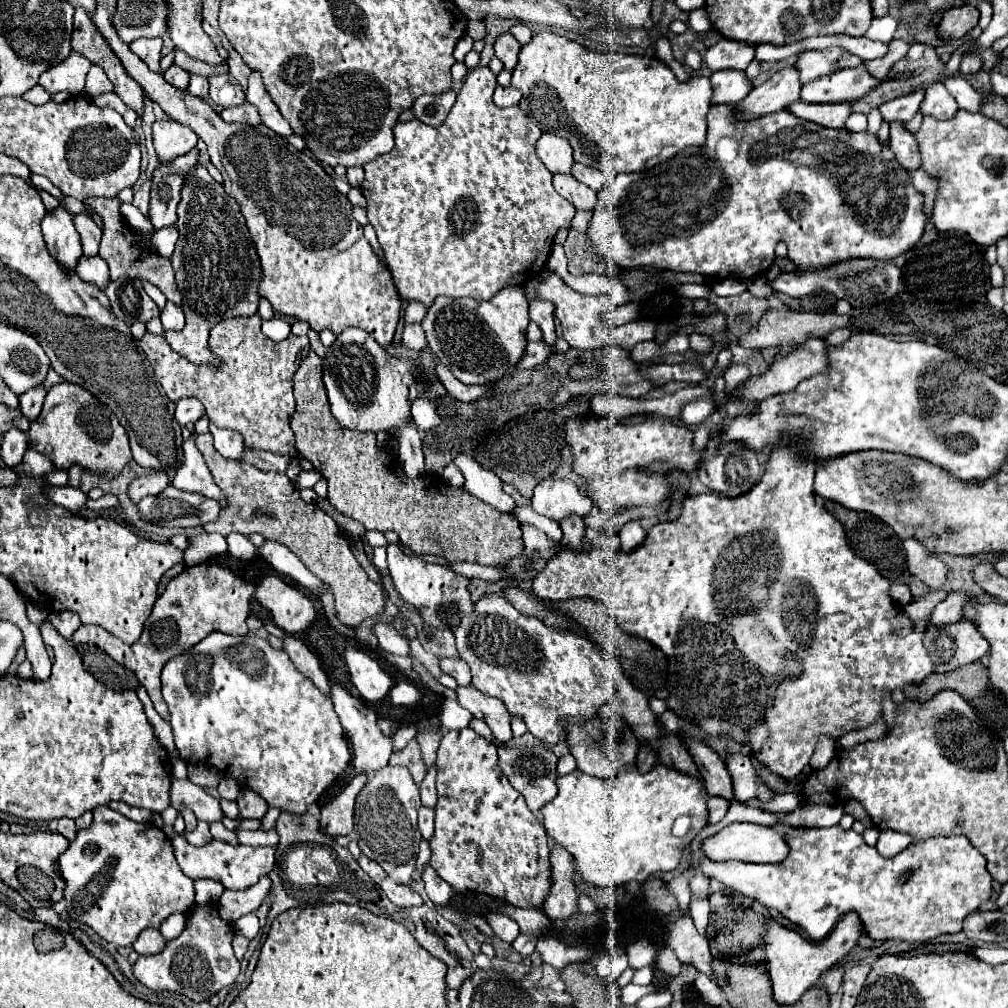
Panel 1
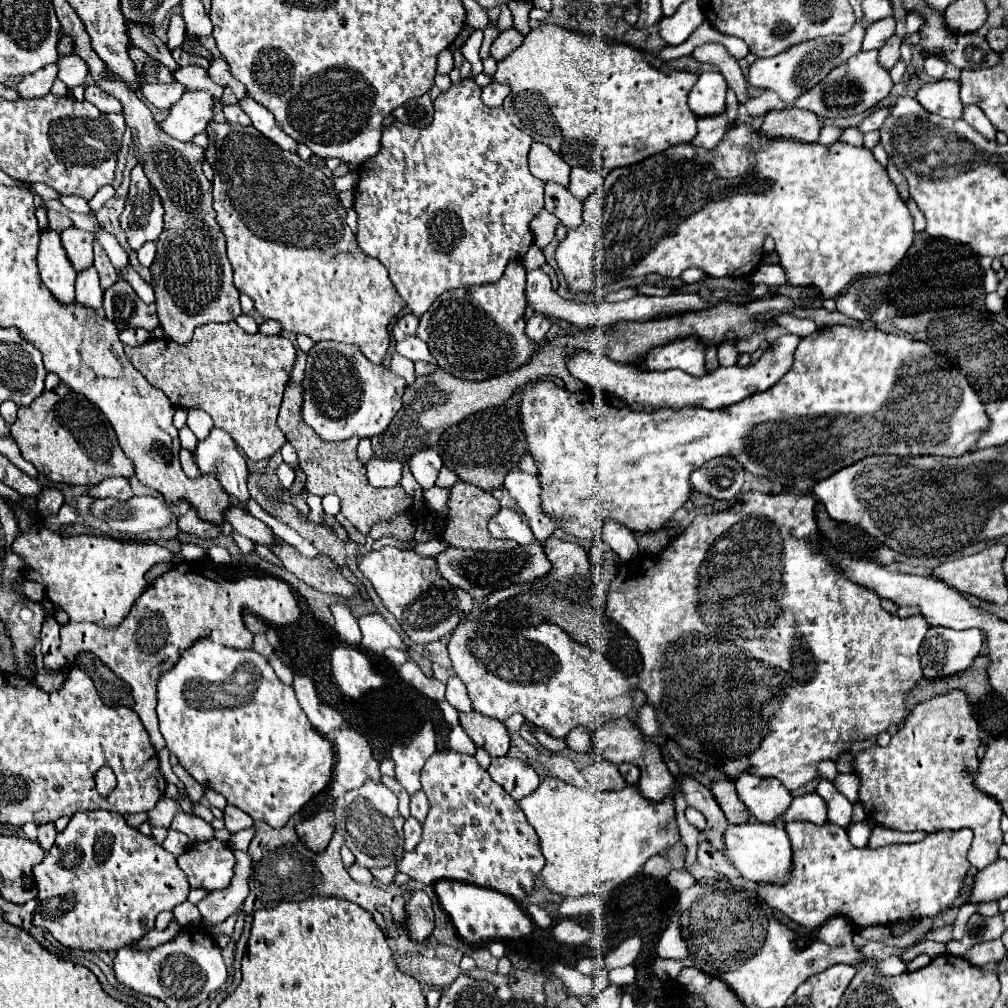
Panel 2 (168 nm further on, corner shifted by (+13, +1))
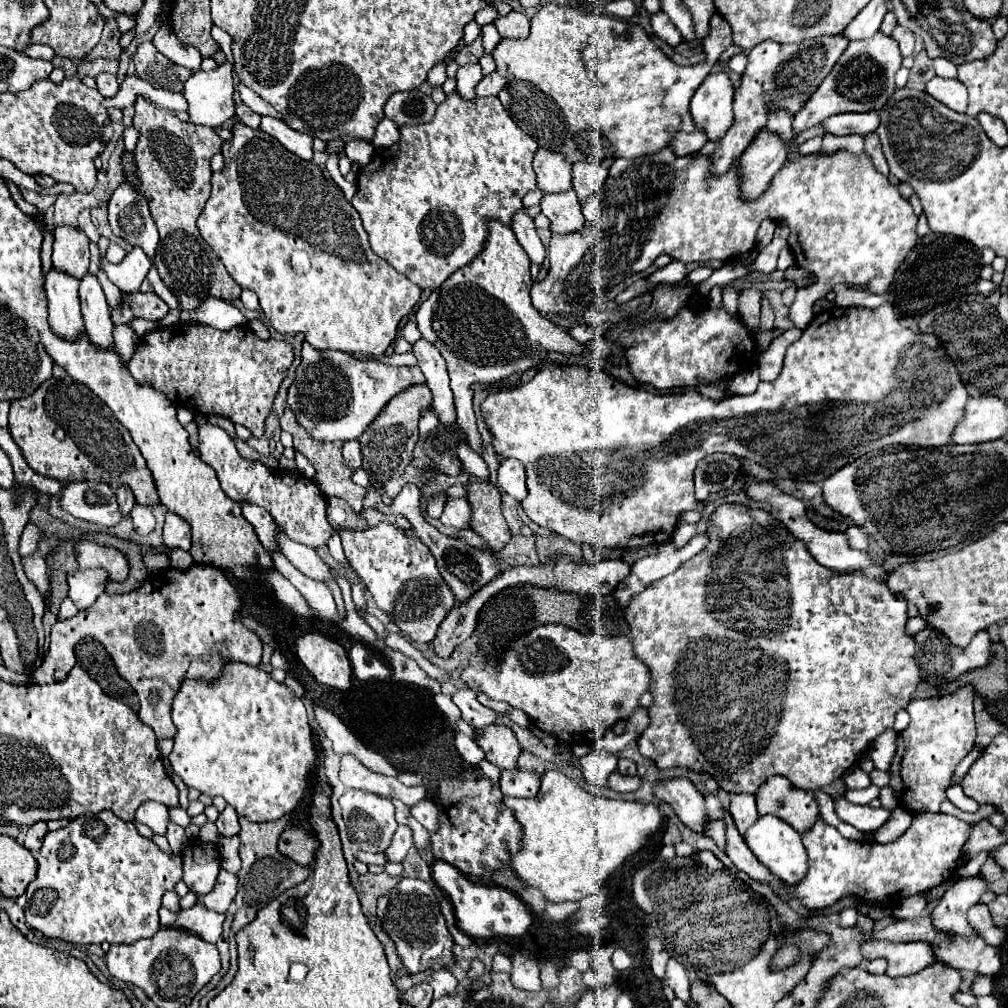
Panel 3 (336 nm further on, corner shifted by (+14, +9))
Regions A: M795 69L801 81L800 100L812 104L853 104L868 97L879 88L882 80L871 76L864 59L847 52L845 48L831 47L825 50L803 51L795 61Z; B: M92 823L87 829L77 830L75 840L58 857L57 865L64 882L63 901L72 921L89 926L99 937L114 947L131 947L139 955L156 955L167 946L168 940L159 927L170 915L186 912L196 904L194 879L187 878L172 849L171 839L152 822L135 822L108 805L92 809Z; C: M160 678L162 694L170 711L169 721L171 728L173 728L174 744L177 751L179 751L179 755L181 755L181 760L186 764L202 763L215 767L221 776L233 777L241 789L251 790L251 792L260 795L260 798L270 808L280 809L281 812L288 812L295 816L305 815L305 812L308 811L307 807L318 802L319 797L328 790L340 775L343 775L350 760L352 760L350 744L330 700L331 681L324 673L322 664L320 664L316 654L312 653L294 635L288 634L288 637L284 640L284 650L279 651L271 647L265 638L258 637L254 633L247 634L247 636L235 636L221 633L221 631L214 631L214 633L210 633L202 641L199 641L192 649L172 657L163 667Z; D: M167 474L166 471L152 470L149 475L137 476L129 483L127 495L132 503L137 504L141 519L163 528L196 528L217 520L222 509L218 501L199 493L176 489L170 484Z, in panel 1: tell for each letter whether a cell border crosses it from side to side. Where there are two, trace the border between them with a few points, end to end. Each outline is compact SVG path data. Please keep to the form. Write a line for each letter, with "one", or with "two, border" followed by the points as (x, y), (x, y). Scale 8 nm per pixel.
A: two, border (863, 64), (841, 68), (802, 84)
B: two, border (158, 929), (154, 927), (146, 928), (134, 940), (132, 946)
C: two, border (283, 650), (286, 652), (291, 663), (329, 697)
D: two, border (170, 484), (156, 494), (144, 496), (138, 504)

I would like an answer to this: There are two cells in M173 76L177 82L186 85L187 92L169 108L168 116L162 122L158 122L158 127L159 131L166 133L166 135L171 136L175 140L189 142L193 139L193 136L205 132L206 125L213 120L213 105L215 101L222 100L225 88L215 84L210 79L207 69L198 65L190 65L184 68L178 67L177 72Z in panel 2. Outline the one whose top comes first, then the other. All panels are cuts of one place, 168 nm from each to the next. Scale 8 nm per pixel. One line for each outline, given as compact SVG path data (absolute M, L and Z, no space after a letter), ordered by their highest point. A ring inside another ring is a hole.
M201 66L178 67L177 72L173 76L177 82L186 85L187 90L208 92L208 94L212 95L213 100L222 100L225 88L215 84L210 79L207 69L201 68Z
M187 90L187 92L169 108L168 116L166 116L162 122L158 122L159 131L166 133L166 135L171 136L175 140L180 140L180 142L191 141L193 136L205 132L206 125L213 120L212 109L214 103L215 100L213 100L212 95L208 94L208 92Z

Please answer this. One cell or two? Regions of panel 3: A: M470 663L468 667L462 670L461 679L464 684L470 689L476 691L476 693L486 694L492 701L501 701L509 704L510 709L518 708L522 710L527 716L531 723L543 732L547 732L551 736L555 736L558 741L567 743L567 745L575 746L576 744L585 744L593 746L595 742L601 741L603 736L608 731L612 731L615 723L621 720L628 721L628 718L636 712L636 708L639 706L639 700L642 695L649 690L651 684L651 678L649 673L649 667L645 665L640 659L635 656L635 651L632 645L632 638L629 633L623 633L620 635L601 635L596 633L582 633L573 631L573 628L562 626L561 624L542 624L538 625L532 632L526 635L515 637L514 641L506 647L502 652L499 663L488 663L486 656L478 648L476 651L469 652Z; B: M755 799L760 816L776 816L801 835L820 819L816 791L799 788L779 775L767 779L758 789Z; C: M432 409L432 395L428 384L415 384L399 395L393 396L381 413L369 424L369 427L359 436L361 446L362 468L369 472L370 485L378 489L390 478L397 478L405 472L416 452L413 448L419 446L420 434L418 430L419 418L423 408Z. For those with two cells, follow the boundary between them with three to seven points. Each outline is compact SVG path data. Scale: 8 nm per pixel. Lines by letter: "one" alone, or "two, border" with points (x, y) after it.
A: one
B: one
C: one

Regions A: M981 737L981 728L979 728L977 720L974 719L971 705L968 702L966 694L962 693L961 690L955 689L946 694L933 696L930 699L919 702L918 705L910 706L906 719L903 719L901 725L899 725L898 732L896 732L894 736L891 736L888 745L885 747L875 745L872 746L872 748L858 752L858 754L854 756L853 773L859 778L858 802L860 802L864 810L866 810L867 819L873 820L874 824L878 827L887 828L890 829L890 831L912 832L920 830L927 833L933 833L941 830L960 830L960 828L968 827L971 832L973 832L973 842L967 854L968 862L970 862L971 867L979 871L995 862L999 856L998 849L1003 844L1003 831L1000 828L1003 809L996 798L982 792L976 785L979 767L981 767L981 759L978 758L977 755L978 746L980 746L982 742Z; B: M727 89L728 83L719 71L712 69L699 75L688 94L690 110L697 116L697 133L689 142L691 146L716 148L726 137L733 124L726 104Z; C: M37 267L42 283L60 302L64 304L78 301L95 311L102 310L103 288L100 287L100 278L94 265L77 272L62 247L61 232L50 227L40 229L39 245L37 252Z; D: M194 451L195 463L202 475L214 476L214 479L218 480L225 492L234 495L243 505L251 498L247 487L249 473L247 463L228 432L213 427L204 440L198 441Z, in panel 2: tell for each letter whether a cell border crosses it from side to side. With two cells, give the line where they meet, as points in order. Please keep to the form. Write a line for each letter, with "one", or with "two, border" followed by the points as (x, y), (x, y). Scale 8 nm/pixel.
A: one
B: two, border (727, 110), (712, 113), (697, 117)
C: two, border (77, 272), (74, 281), (75, 300)
D: one

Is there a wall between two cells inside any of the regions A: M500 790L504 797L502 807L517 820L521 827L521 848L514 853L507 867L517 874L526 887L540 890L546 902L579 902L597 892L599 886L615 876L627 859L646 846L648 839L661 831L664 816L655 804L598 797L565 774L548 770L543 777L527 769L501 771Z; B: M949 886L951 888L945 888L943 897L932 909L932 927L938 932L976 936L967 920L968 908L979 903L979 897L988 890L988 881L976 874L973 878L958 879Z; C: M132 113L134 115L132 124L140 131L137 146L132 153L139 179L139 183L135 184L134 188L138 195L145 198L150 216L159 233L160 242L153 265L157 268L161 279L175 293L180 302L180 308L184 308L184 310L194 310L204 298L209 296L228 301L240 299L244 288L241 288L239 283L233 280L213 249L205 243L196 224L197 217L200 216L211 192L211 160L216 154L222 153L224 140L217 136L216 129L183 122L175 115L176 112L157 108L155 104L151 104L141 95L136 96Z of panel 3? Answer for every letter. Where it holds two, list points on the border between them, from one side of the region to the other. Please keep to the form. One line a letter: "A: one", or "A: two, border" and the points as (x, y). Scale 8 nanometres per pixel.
A: two, border (542, 777), (539, 791), (533, 797), (504, 796)
B: one
C: one

